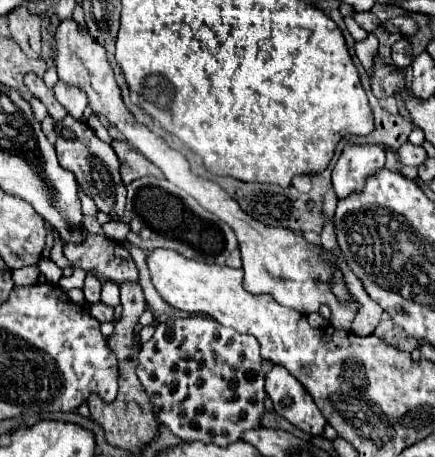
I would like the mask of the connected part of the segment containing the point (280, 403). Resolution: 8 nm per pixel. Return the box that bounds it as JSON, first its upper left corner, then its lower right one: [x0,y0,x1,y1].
[265,365,325,437]

